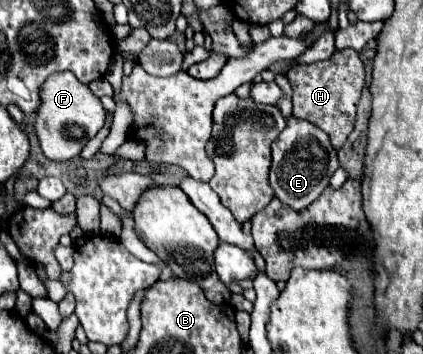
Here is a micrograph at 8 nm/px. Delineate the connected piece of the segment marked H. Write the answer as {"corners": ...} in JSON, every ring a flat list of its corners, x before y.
{"corners":[[352,48,336,50,332,58,306,64,306,66,294,66,286,72,286,78,290,80,290,86,294,90,292,102,294,102,294,118,308,120,320,130,324,130,330,136,332,146,338,150,348,134,354,128,354,116,356,116,356,104,360,100,360,92,364,86,364,64,358,58,358,52]]}

